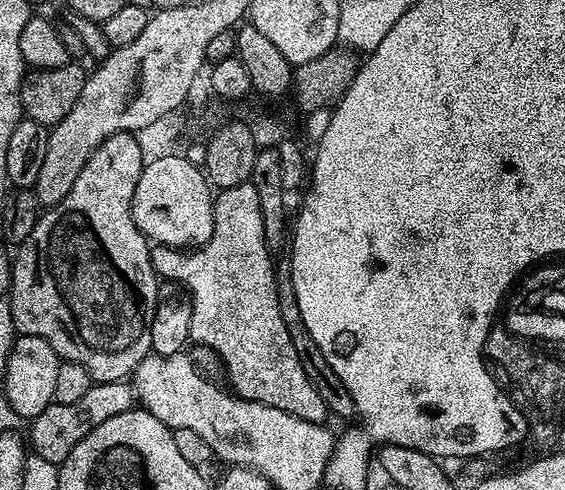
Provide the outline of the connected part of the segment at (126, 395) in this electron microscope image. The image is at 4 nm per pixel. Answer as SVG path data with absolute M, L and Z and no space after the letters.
M122 380L105 384L93 383L92 388L86 390L84 397L78 398L76 404L50 403L42 414L30 420L32 430L28 436L31 451L46 458L46 462L59 466L64 463L70 450L74 450L74 446L78 446L78 442L82 442L82 438L86 438L86 434L94 430L94 426L102 426L106 418L114 418L114 414L122 414L136 403L136 393L132 391L131 383Z

